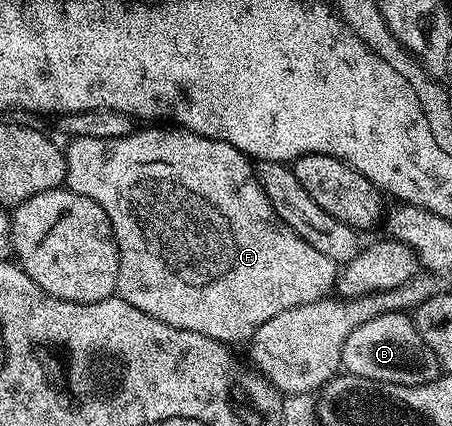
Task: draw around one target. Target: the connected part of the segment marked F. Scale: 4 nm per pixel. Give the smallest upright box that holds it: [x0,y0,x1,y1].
[64,127,339,343]

